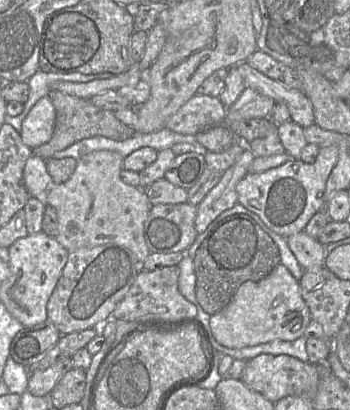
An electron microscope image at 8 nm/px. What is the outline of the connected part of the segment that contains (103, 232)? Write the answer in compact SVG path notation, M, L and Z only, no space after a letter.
M100 150L84 155L77 161L76 169L69 180L51 185L44 195L44 202L52 206L58 217L57 241L68 251L84 247L117 244L130 250L143 265L151 253L144 237L144 225L152 207L146 189L126 184L120 176L124 157L117 152Z

